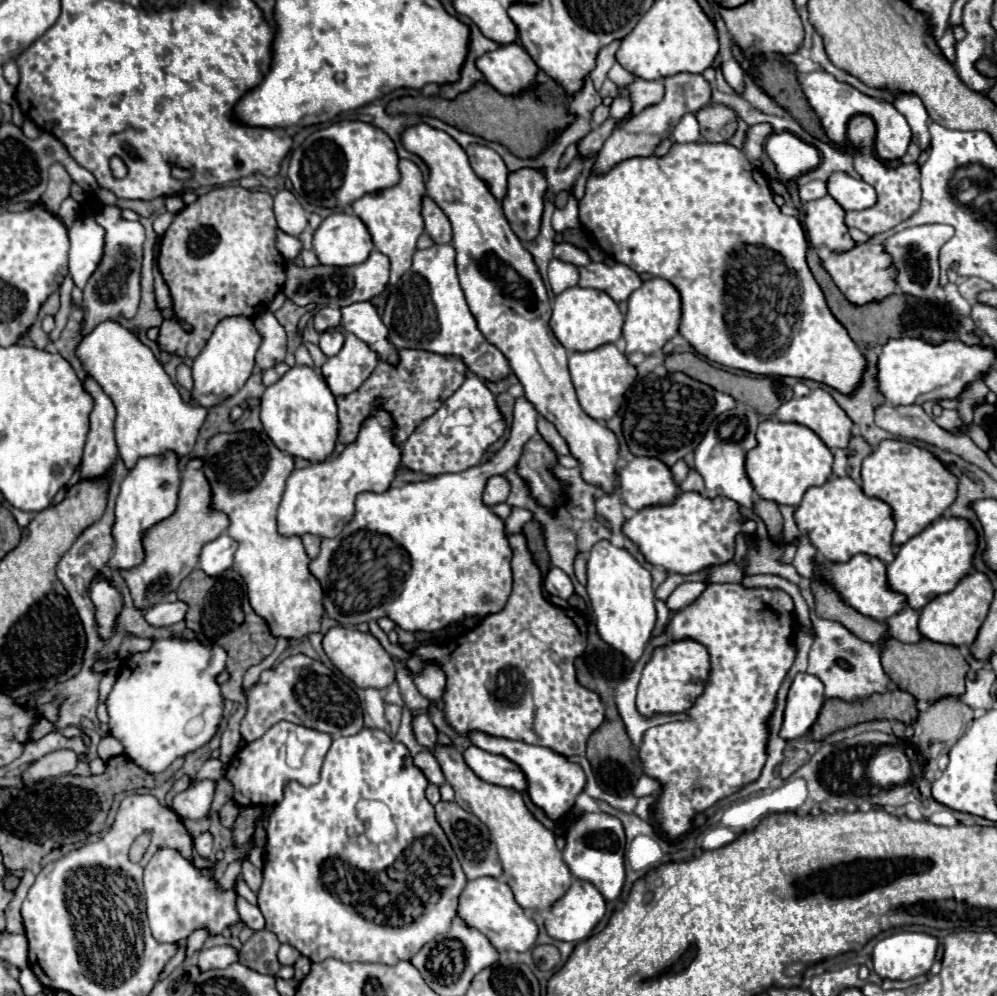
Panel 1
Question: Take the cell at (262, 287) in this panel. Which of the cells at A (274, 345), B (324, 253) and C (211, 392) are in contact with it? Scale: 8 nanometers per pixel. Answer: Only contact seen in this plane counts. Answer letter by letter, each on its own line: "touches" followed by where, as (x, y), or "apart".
A: touches (261, 313)
B: apart
C: touches (217, 324)

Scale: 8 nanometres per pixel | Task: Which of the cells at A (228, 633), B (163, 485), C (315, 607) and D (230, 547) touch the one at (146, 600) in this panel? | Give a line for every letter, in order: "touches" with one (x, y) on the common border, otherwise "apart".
A: touches (184, 577)
B: touches (155, 526)
C: touches (211, 496)
D: touches (206, 543)

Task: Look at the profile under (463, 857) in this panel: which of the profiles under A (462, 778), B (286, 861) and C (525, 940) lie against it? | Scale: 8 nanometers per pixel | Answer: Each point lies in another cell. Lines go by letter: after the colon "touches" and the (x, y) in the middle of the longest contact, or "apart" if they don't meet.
A: touches (489, 833)
B: touches (449, 843)
C: touches (483, 877)

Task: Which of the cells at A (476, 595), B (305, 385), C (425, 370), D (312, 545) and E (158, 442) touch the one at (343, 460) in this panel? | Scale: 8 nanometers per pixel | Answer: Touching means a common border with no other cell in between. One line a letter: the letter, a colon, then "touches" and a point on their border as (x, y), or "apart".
A: touches (355, 510)
B: touches (321, 461)
C: touches (374, 415)
D: touches (313, 535)
E: apart

